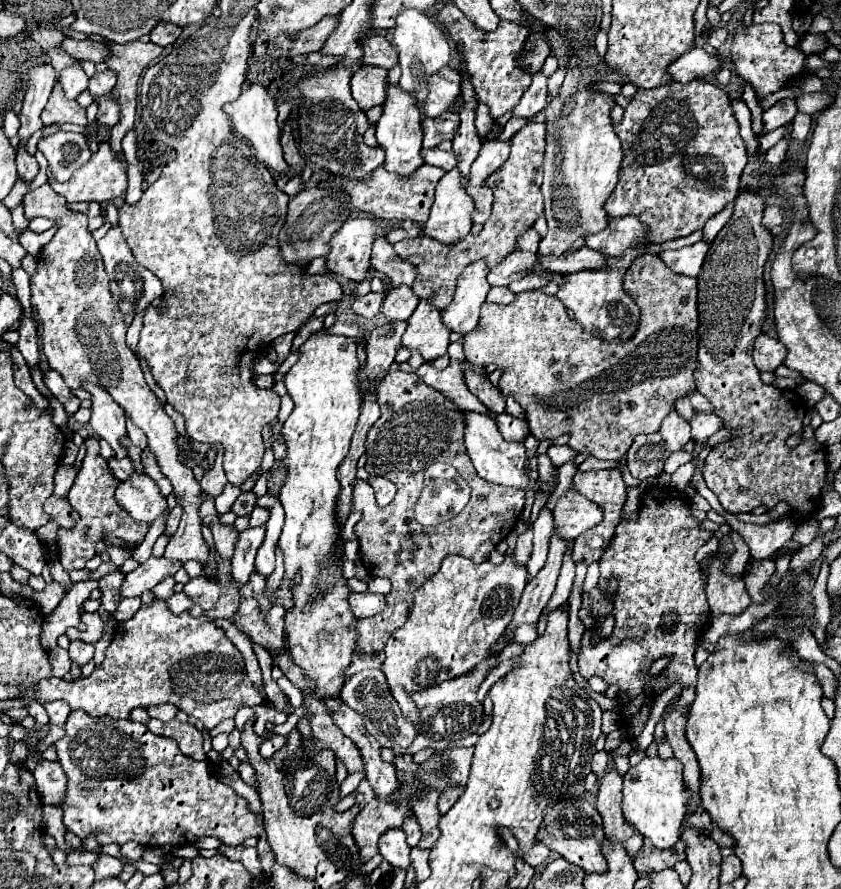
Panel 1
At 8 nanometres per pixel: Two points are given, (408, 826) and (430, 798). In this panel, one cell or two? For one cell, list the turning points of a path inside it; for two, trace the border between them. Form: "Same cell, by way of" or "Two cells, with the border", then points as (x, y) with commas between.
Two cells, with the border (414, 816), (416, 817), (416, 820), (419, 822), (419, 825), (422, 829), (422, 837), (419, 841), (418, 846)

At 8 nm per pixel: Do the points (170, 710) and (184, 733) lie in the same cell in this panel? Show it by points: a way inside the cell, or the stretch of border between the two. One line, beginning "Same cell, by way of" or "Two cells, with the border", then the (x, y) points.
Two cells, with the border (152, 718), (164, 722), (172, 721), (175, 718)

